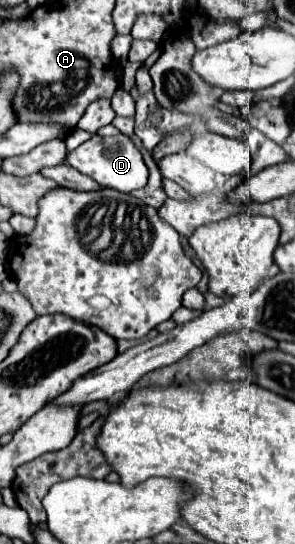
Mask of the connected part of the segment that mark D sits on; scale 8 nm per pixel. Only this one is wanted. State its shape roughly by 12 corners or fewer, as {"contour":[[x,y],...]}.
{"contour":[[124,134],[90,140],[66,162],[120,192],[144,188],[148,168]]}

